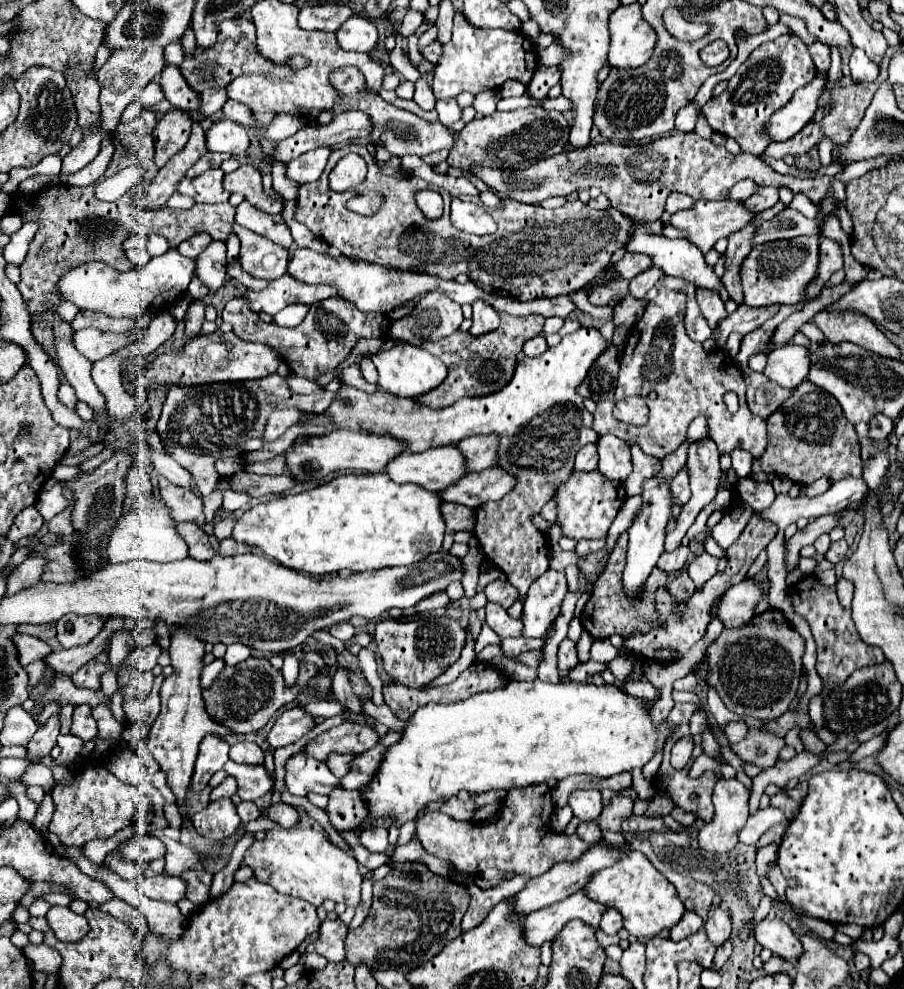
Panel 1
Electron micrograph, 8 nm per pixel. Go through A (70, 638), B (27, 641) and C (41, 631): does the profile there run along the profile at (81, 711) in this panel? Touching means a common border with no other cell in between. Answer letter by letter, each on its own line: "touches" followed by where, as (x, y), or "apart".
A: apart
B: apart
C: apart

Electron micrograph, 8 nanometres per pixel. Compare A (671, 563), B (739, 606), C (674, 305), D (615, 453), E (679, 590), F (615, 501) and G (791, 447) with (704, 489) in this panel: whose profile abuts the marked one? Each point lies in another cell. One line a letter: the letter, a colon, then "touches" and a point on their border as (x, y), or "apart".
A: touches (673, 549)
B: apart
C: touches (715, 443)
D: apart
E: apart
F: apart
G: apart

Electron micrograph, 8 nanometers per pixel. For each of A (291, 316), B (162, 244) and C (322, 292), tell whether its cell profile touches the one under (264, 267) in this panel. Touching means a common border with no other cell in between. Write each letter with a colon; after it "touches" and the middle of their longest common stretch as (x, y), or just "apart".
A: apart
B: apart
C: touches (278, 277)

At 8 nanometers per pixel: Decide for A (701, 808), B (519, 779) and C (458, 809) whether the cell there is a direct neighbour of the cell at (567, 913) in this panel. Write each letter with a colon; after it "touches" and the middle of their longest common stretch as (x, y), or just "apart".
A: apart
B: apart
C: apart

